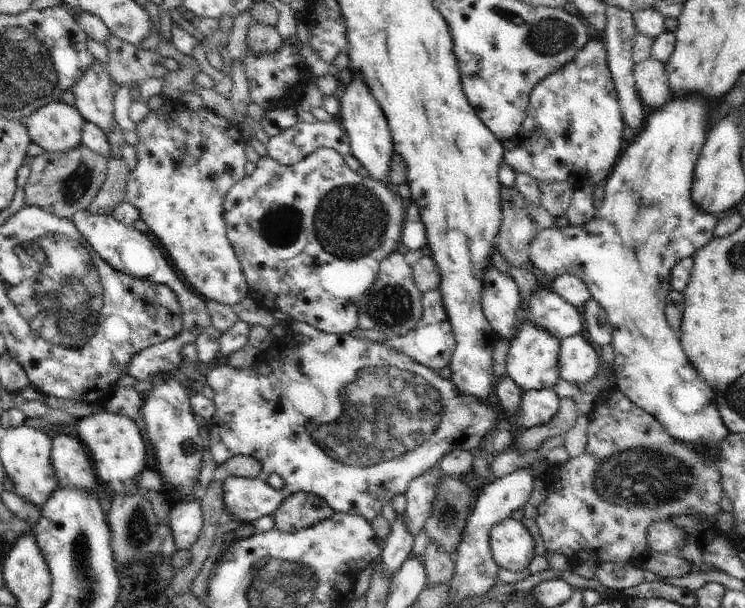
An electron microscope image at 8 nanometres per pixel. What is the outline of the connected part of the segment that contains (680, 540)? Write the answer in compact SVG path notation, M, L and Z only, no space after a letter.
M672 520L654 522L648 528L648 545L661 553L675 553L686 546L686 530L678 528Z

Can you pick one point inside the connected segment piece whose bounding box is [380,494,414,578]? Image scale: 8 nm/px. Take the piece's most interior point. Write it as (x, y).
(399, 544)

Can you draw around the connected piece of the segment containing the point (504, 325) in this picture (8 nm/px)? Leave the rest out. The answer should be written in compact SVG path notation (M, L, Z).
M490 265L482 272L482 309L497 340L509 339L517 321L521 298L516 282Z

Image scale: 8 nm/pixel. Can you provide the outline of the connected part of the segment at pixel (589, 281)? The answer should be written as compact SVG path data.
M696 94L670 100L654 114L649 110L644 120L646 124L642 126L644 130L640 130L640 136L636 136L622 160L617 160L613 166L612 174L606 180L606 198L590 222L584 226L552 226L539 231L528 246L528 258L534 267L552 278L564 274L580 278L588 286L594 300L606 310L613 329L611 344L616 356L613 362L615 388L633 404L652 414L672 438L686 444L700 456L716 457L718 444L728 436L729 431L722 423L715 404L714 390L688 362L684 350L680 348L680 340L674 336L664 316L667 297L672 291L670 280L674 266L694 257L706 246L714 238L714 226L718 224L717 216L702 212L702 208L698 208L690 198L694 166L706 140L706 120L706 104L702 96Z

